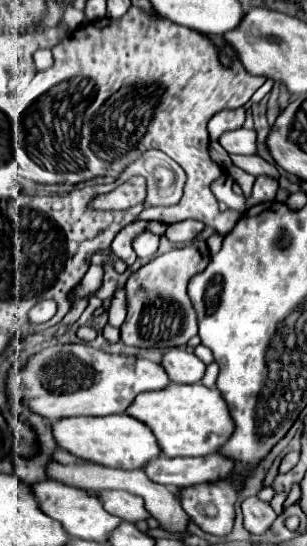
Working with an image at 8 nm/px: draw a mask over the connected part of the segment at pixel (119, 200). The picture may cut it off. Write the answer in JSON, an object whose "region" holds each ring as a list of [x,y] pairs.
{"region":[[[133,176],[133,180],[127,180],[125,184],[119,184],[113,192],[107,192],[103,196],[93,196],[89,202],[89,208],[105,208],[105,210],[125,210],[137,204],[145,204],[145,180],[141,176]]]}

